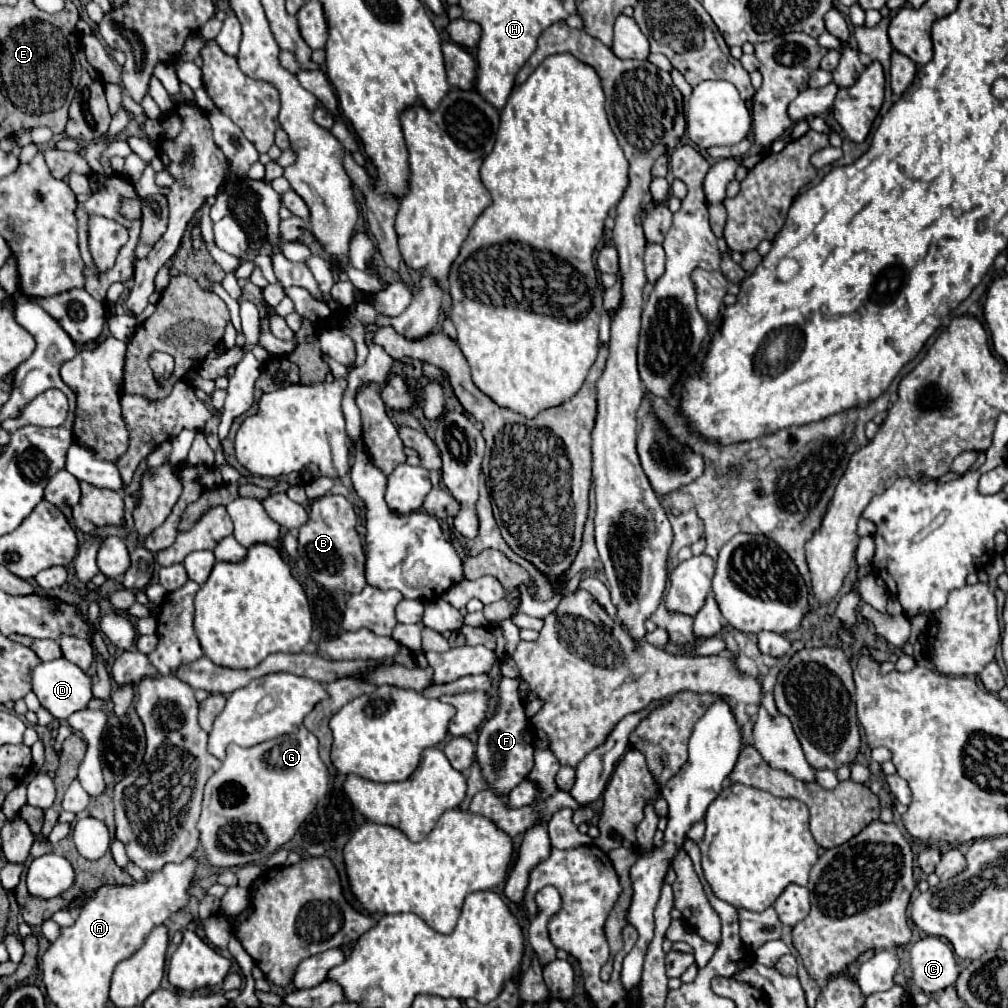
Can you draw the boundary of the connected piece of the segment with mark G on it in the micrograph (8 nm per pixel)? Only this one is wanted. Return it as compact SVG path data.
M301 726L293 734L285 734L251 748L231 744L223 766L207 780L203 796L203 812L197 824L199 842L205 858L213 868L231 868L265 862L277 848L287 844L305 818L315 810L317 802L327 794L327 768L319 758L317 738Z

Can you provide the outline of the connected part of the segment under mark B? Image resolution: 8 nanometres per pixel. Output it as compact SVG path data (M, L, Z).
M323 496L311 502L309 522L299 528L299 556L309 568L311 578L323 590L343 590L359 594L365 586L365 552L361 538L355 530L357 514L345 496Z

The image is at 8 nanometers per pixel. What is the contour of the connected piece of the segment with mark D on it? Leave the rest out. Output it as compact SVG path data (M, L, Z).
M57 658L57 660L51 660L51 662L41 662L33 670L33 692L37 694L41 706L47 708L57 720L67 720L73 712L87 708L89 700L93 698L91 684L93 684L91 676L87 672L83 672L77 664L73 664L65 658Z

